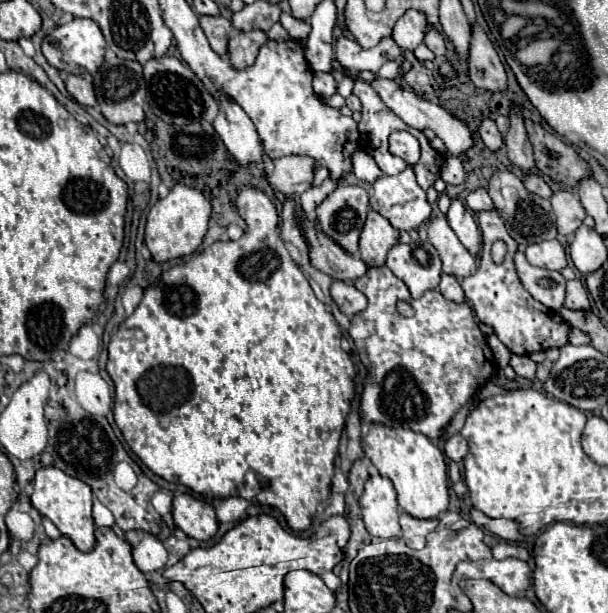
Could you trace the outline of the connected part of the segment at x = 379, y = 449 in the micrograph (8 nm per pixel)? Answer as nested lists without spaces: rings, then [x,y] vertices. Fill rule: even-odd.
[[[370,425],[364,433],[362,449],[380,475],[394,483],[402,511],[416,519],[438,519],[438,515],[448,509],[448,475],[444,453],[432,445],[428,437],[410,429]]]

